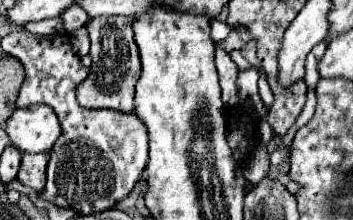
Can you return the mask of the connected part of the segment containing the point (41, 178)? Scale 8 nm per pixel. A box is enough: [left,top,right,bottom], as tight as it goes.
[17,154,47,192]

